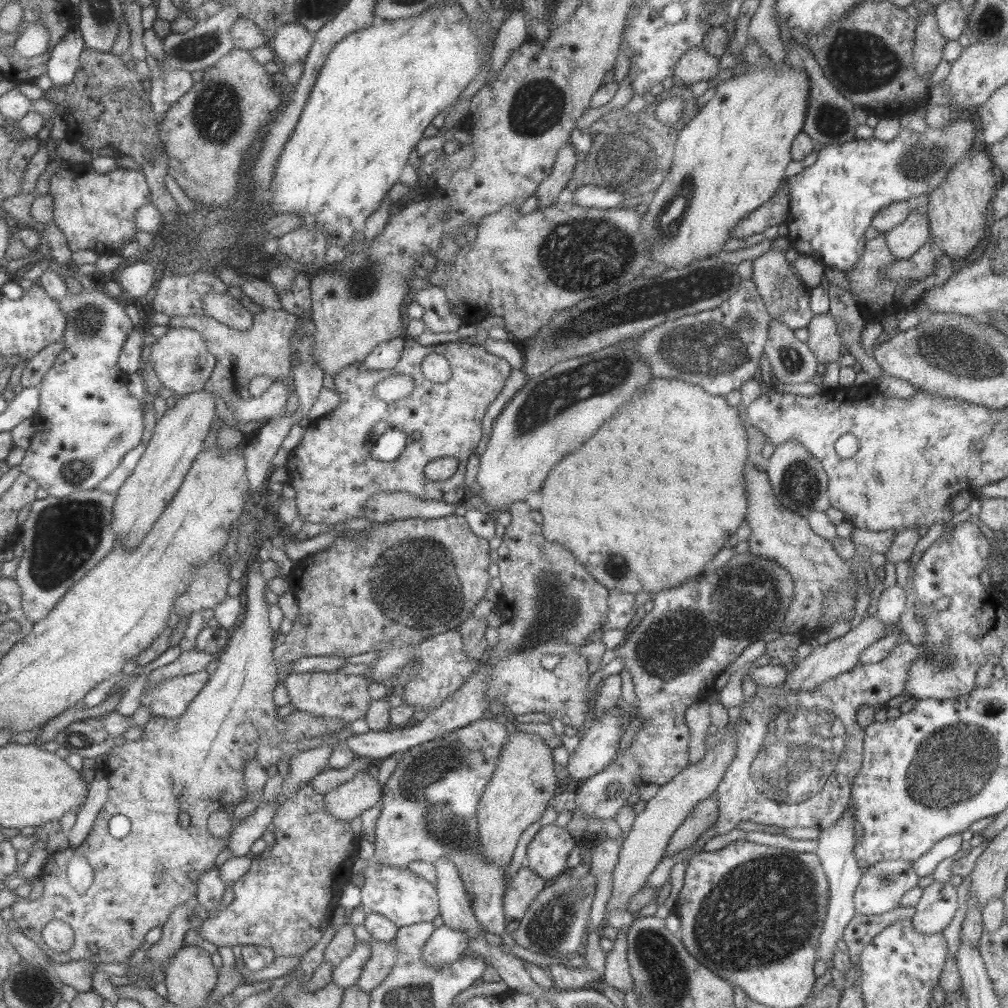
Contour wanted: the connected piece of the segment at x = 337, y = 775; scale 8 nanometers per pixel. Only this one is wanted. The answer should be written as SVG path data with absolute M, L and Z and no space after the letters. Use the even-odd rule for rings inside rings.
M355 757L345 768L329 769L319 771L310 781L310 786L319 794L327 794L337 785L347 782L357 771L367 771L367 768L374 769L378 761L363 757Z

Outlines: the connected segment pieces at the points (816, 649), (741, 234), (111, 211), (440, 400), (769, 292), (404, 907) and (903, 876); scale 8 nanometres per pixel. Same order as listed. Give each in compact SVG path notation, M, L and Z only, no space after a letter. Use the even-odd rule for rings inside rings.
M872 613L864 616L861 622L857 624L848 632L838 638L828 641L825 644L818 645L812 643L812 651L803 660L798 662L797 666L793 668L792 672L787 673L784 682L781 686L787 690L795 692L799 689L812 689L815 688L821 681L829 678L835 678L839 674L843 674L851 670L857 665L860 654L872 642L879 640L884 635L884 622L881 622L879 617L875 617Z
M787 179L781 181L778 187L773 198L758 206L754 212L750 212L734 226L730 238L744 239L752 234L763 232L768 226L787 220L790 200Z
M60 163L49 178L49 194L53 199L52 223L64 234L68 247L76 250L93 250L97 255L115 255L122 242L134 238L138 231L134 217L138 208L150 203L150 191L144 174L134 169L115 167L103 174L95 171L89 164L87 170L79 168L79 163Z
M415 338L404 342L404 347L393 368L387 370L373 370L363 363L355 363L344 366L333 376L335 394L339 397L339 405L304 429L301 442L293 447L285 468L288 475L287 484L295 490L295 504L298 514L303 522L324 524L330 529L335 524L343 524L353 517L362 516L362 508L376 493L391 493L393 491L405 491L412 497L421 500L441 501L447 504L462 503L467 498L467 486L464 483L464 474L469 456L476 450L481 433L481 420L487 408L495 401L499 392L503 389L505 379L513 369L503 358L489 354L481 345L470 345L462 341L441 342L438 345L422 346ZM431 353L441 354L448 359L451 376L447 382L439 384L427 380L421 372L420 364L424 356ZM392 376L410 376L413 381L413 390L407 398L401 398L391 403L385 403L375 398L375 385L381 380ZM377 423L386 423L388 428L397 428L405 434L407 443L399 457L387 463L375 461L366 457L363 444L367 444L367 437L372 432L372 427ZM413 432L419 432L419 438L413 440ZM452 457L459 461L457 472L445 481L431 481L423 475L423 468L427 462L437 458Z
M770 246L767 251L751 261L751 267L750 279L754 281L771 320L782 322L792 331L795 328L806 327L813 315L810 309L811 288L797 276L791 264L785 260L784 252Z
M369 860L367 871L361 872L364 876L364 886L359 890L361 896L360 906L365 914L375 912L393 922L395 926L409 926L419 922L432 922L439 915L438 897L436 888L423 878L416 876L407 868L374 865Z
M882 860L864 870L853 893L856 914L877 915L899 906L903 894L917 886L912 862Z

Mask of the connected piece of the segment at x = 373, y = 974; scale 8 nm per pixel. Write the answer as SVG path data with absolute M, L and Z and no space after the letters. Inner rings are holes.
M371 942L371 950L355 984L365 992L371 992L392 970L396 961L395 942Z

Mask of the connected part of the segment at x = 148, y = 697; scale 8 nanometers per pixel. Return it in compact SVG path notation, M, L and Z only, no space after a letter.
M205 670L193 674L161 680L151 688L143 689L140 705L151 710L151 714L158 717L180 717L187 705L205 686L209 674Z

